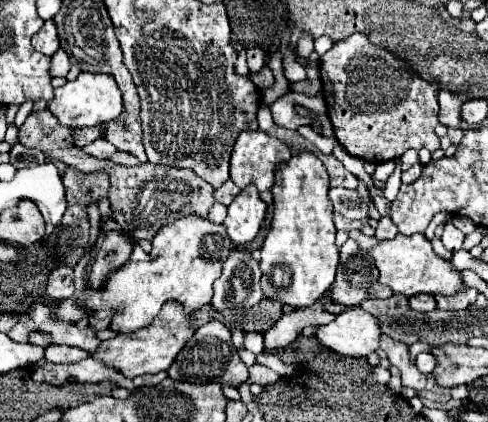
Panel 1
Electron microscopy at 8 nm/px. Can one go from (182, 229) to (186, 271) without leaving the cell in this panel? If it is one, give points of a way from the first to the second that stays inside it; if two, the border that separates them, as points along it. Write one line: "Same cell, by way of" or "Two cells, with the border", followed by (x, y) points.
Same cell, by way of (185, 250)

